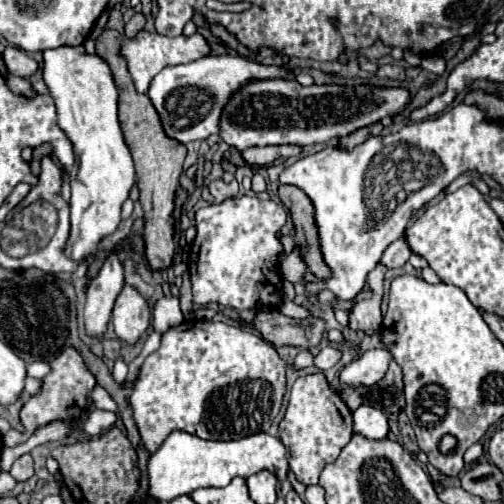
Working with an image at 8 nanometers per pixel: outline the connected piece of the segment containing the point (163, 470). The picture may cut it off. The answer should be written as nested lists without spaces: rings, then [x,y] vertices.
[[[173,431],[149,459],[149,493],[159,503],[171,503],[179,495],[189,495],[199,487],[225,487],[233,477],[251,477],[269,469],[279,481],[289,475],[287,449],[279,437],[255,433],[237,441],[205,441],[185,431]]]

